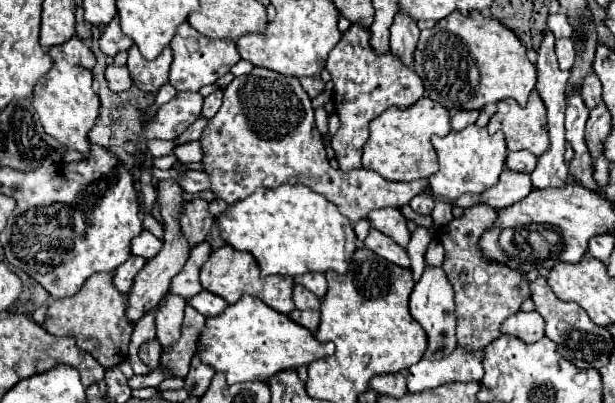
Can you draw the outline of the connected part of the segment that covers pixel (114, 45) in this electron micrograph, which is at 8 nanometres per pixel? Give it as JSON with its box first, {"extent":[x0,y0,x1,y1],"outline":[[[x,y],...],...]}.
{"extent":[99,17,133,57],"outline":[[[113,17],[111,23],[101,27],[101,37],[99,37],[99,49],[109,55],[115,57],[119,51],[127,51],[133,45],[133,41],[121,31],[119,27],[119,17]]]}

